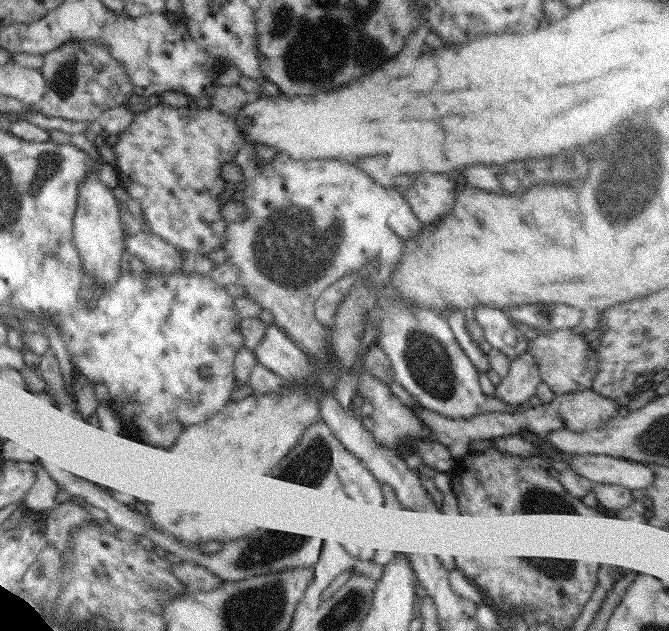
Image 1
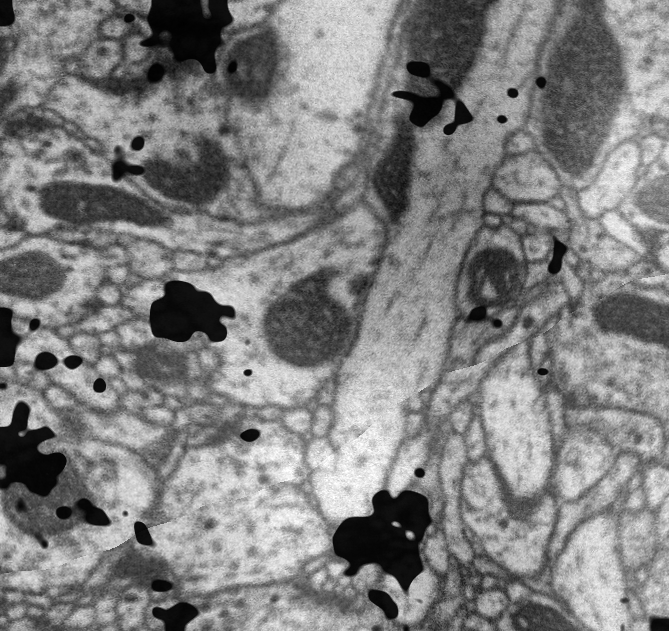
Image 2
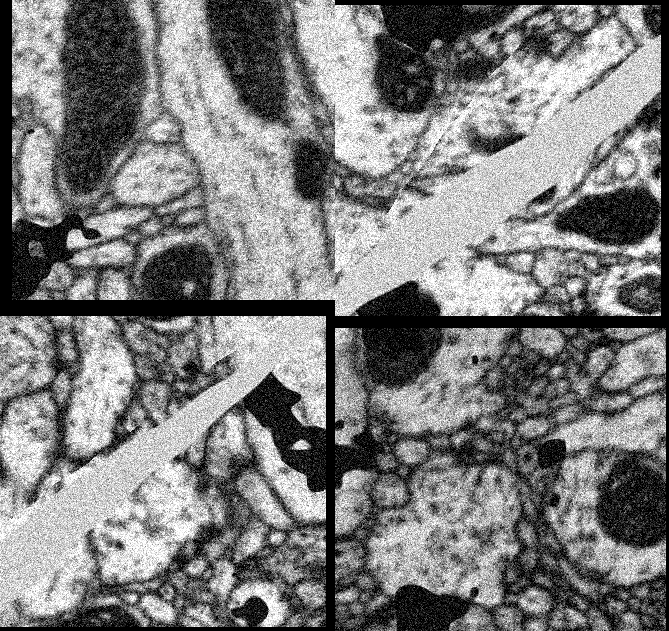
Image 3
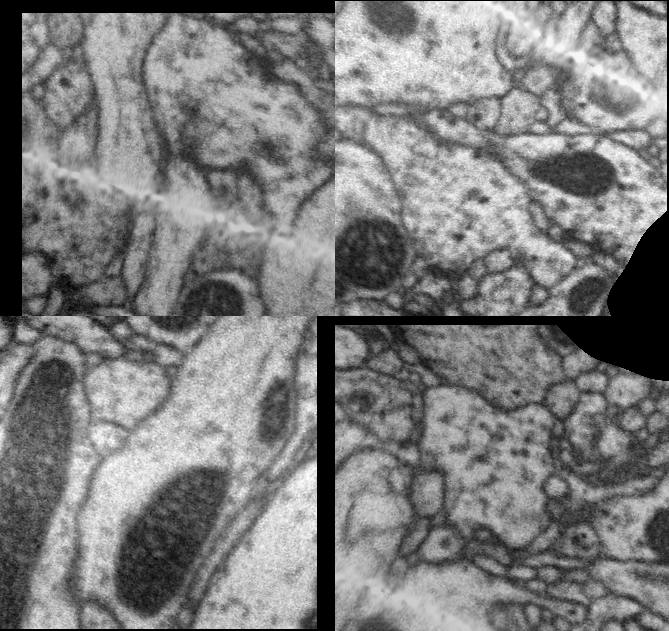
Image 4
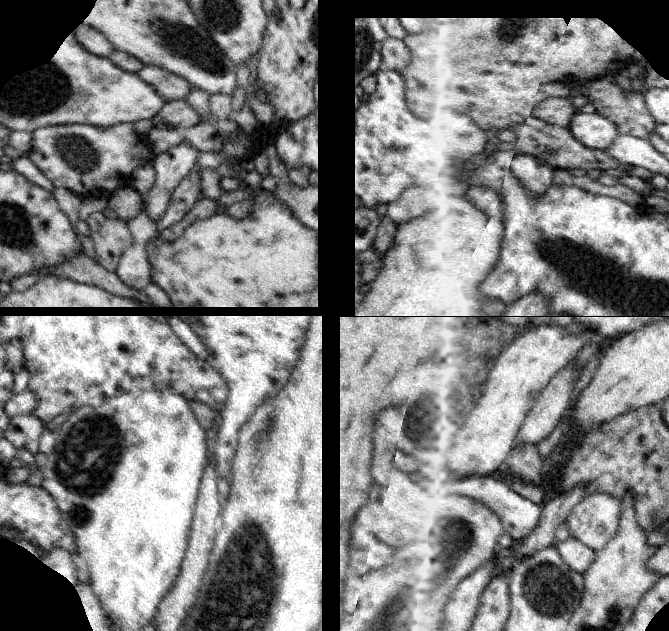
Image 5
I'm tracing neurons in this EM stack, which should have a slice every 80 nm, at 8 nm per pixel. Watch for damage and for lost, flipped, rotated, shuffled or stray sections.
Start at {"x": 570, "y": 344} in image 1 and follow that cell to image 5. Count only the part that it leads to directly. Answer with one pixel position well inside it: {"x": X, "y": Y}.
{"x": 393, "y": 507}

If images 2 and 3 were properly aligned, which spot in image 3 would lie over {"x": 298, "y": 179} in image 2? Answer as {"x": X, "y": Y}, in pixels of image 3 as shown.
{"x": 373, "y": 162}

